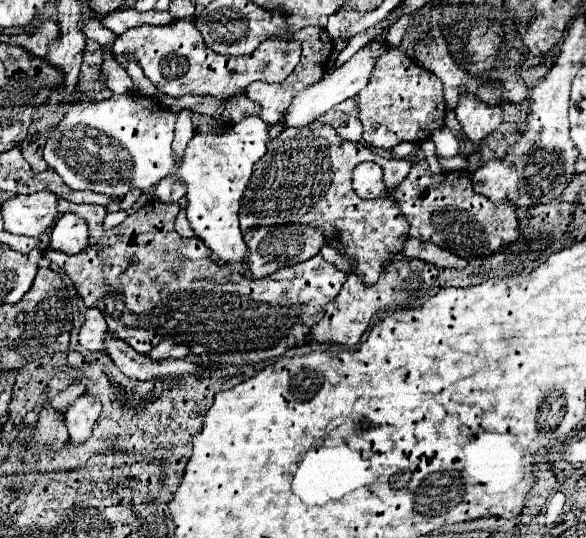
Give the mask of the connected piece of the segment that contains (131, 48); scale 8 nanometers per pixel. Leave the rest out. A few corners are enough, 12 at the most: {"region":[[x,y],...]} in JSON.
{"region":[[195,18],[127,30],[135,54],[167,96],[229,100],[251,82],[283,82],[297,40],[269,38],[247,56],[209,50]]}

